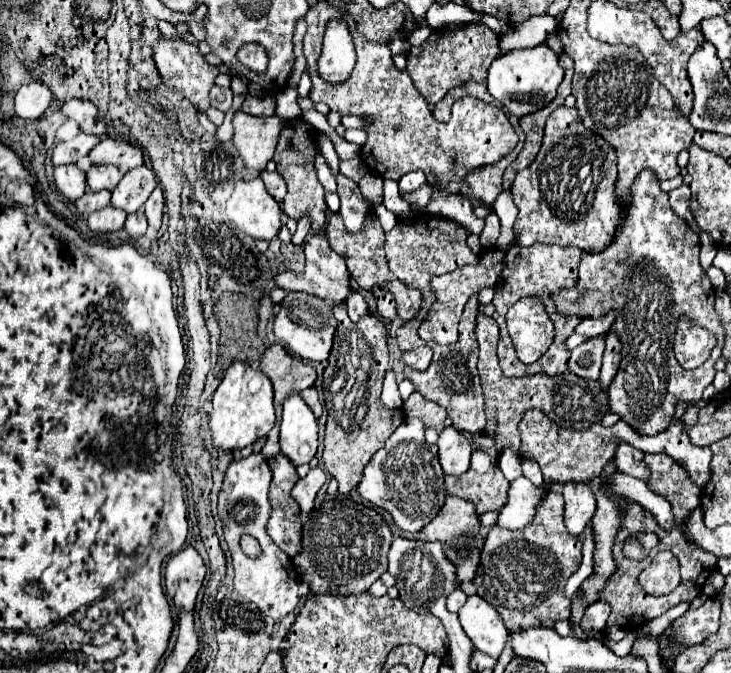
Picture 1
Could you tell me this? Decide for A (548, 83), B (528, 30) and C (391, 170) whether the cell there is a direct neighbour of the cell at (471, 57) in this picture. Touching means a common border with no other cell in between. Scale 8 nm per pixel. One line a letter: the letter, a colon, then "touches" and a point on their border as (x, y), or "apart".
A: touches (490, 65)
B: touches (498, 44)
C: touches (416, 89)

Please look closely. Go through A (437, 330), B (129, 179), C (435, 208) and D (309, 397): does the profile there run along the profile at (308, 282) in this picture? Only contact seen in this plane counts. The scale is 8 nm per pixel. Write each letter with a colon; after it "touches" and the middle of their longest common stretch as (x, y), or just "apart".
A: apart
B: apart
C: apart
D: apart

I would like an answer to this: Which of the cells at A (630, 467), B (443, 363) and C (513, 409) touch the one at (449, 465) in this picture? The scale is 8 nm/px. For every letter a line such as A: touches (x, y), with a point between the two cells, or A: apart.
A: apart
B: touches (457, 428)
C: apart

